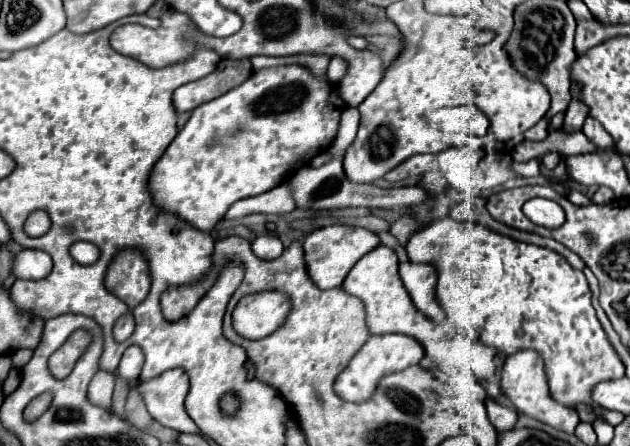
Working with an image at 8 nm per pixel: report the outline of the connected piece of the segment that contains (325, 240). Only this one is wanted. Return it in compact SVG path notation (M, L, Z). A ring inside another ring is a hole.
M330 225L318 231L312 231L304 239L304 259L306 259L306 271L312 283L318 289L332 289L340 287L352 265L356 265L358 259L362 259L366 253L376 249L380 245L380 239L376 233L360 229L360 227L346 227L346 225Z

